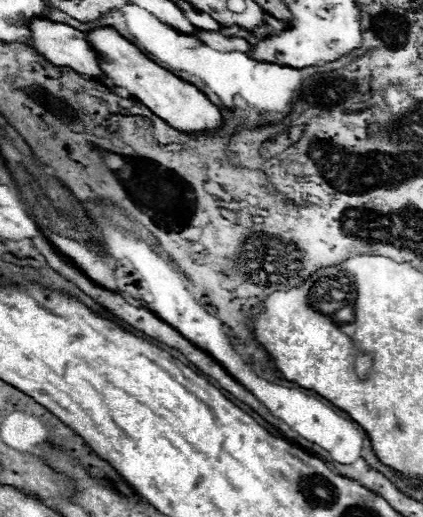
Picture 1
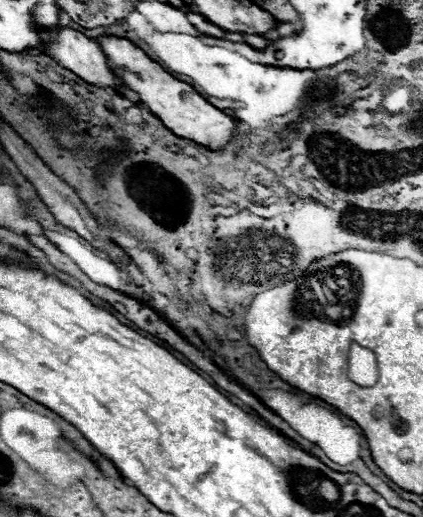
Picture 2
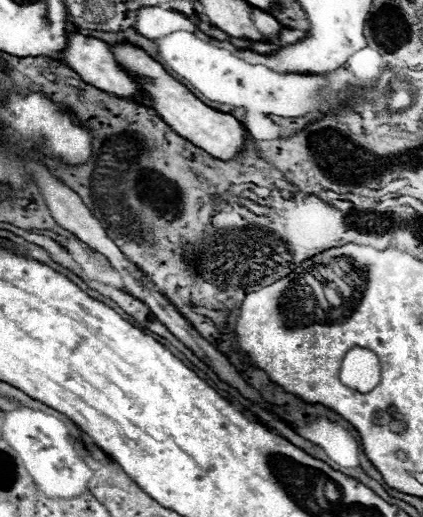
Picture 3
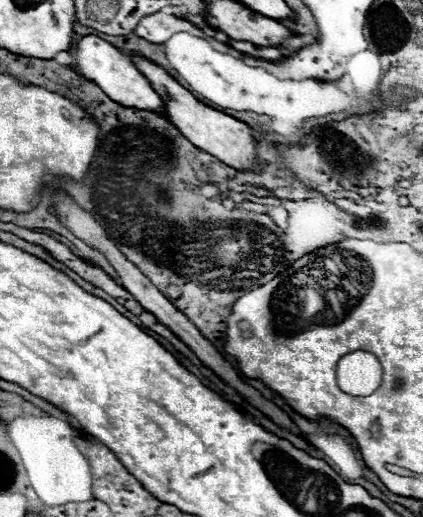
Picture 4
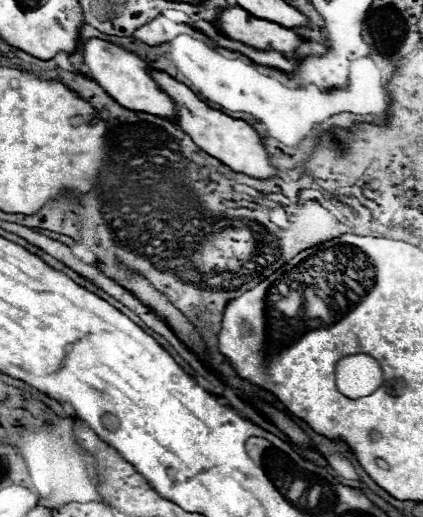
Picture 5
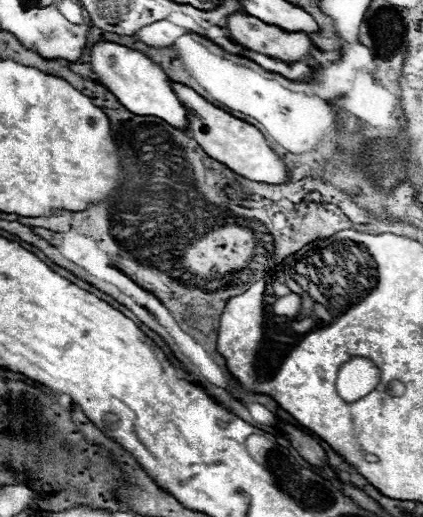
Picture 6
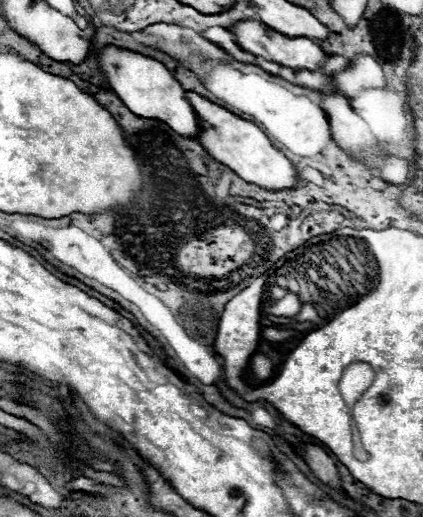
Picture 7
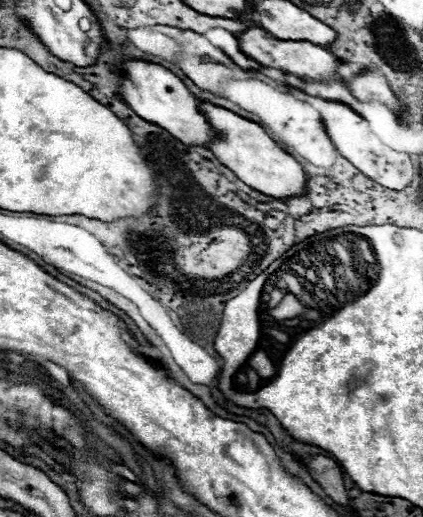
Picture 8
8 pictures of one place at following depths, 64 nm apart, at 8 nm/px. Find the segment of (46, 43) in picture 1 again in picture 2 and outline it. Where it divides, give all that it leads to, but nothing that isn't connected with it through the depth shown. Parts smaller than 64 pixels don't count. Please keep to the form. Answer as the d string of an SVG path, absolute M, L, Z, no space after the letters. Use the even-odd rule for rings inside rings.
M60 28L56 34L44 32L42 36L52 40L52 44L46 48L50 56L68 70L74 70L74 74L78 74L84 82L106 90L112 88L116 92L126 88L122 78L110 70L108 56L104 54L98 40L86 38L82 32L72 28Z

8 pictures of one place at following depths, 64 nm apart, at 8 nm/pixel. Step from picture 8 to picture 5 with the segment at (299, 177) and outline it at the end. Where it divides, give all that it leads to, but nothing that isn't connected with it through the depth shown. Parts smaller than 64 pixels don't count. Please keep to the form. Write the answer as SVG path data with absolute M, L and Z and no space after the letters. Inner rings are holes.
M156 70L154 78L162 86L162 90L166 90L174 98L174 104L178 108L178 126L180 126L180 130L186 132L206 154L214 156L216 160L226 164L230 170L242 172L250 178L266 180L266 178L276 176L276 166L270 162L270 156L268 156L268 152L262 144L260 134L250 124L246 124L244 120L236 120L236 118L232 118L232 116L228 116L220 110L210 108L186 84L176 82L166 72Z

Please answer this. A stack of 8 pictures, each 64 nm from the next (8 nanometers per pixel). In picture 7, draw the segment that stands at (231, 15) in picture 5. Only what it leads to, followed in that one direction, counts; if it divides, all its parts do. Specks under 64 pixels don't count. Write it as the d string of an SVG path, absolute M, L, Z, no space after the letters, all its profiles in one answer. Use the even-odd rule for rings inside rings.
M246 20L246 22L240 22L238 26L232 28L234 36L236 36L236 42L242 50L258 56L258 58L264 58L268 62L276 62L280 66L286 66L290 70L308 70L308 72L316 72L318 68L322 68L322 64L326 62L326 52L316 44L312 42L310 38L286 38L274 30L270 30L268 26L264 24L258 24L254 20Z

